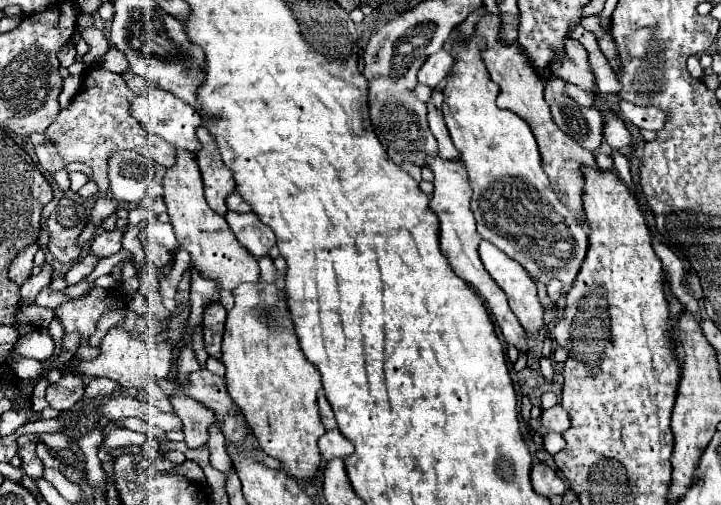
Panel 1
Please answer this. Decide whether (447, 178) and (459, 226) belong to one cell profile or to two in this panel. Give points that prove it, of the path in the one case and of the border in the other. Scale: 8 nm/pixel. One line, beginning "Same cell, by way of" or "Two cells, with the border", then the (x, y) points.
Same cell, by way of (454, 202)

